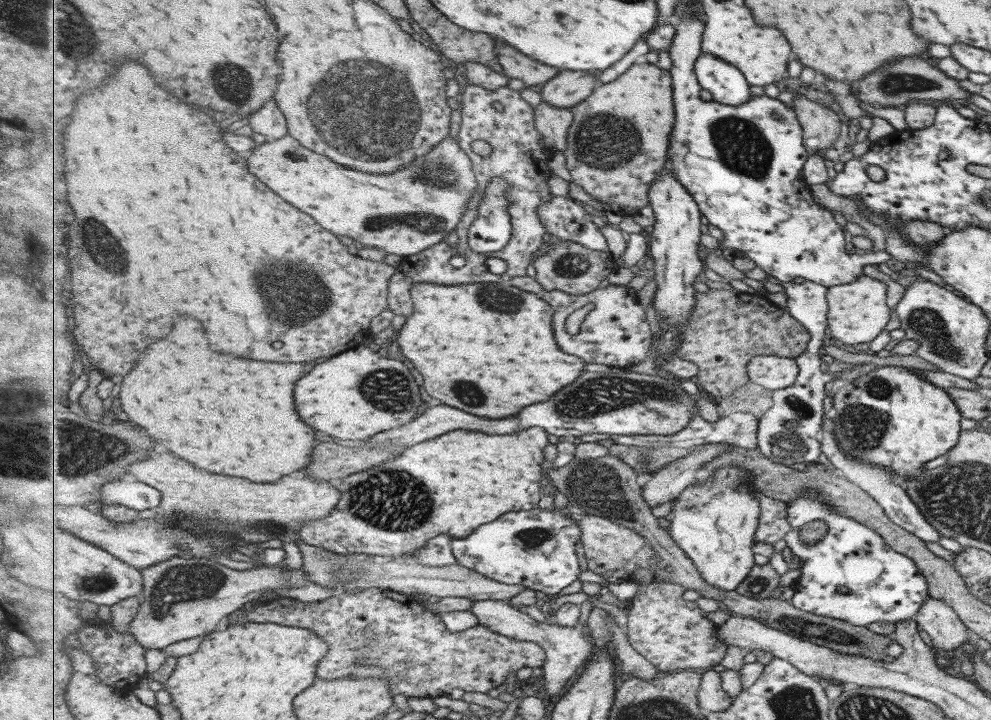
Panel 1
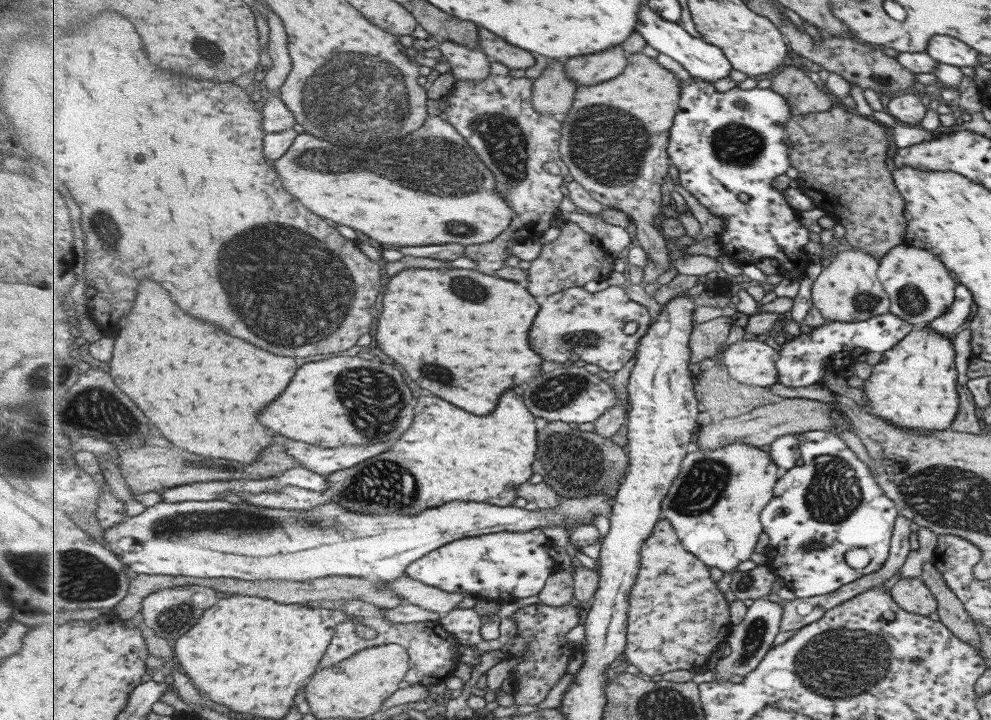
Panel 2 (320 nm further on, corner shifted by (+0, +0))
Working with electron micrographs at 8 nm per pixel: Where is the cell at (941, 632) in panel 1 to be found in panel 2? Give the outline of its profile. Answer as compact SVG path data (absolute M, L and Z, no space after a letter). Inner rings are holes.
M901 577L890 588L890 595L904 611L926 617L929 613L936 612L934 596L917 577Z

